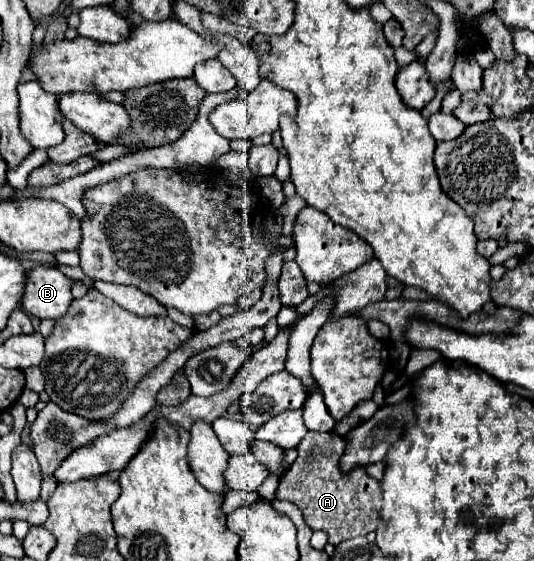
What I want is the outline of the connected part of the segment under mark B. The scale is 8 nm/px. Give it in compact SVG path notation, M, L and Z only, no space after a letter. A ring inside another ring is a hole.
M35 267L27 275L23 309L37 319L59 321L73 301L71 281L55 267Z

